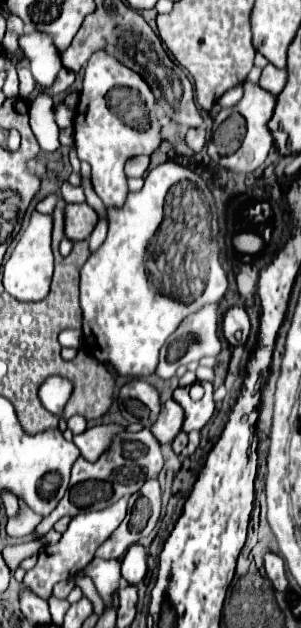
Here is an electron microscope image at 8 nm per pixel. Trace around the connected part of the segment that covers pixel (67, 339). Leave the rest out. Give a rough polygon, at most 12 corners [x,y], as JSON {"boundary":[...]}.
{"boundary":[[62,330],[62,346],[80,348],[82,330]]}

